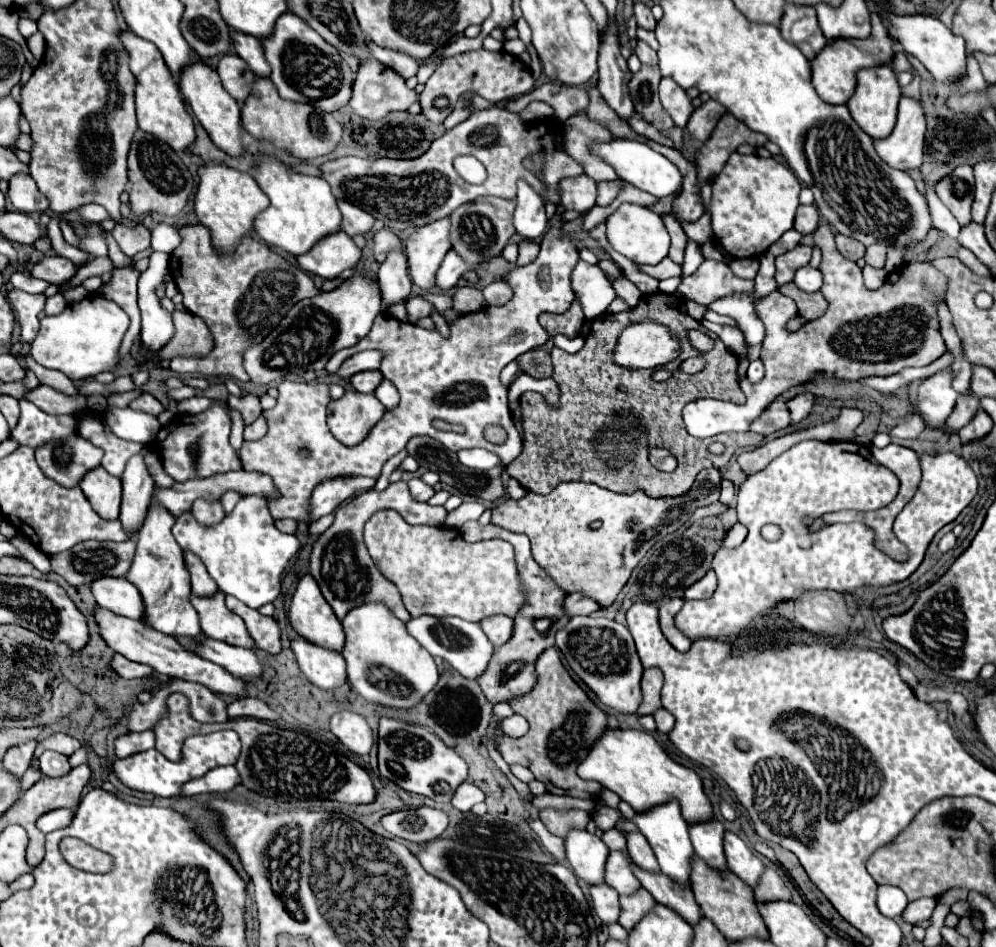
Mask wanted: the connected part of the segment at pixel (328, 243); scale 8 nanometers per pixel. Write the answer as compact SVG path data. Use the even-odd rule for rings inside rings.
M327 235L315 251L307 251L307 255L299 255L297 263L303 271L315 273L327 281L337 279L345 269L355 269L361 259L361 251L355 247L349 235Z

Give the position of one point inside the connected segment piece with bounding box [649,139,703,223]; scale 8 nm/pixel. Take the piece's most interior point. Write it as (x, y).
(686, 206)

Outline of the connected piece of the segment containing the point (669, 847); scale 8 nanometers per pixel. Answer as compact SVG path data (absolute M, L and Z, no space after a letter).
M671 801L671 803L665 803L665 805L653 807L647 813L637 813L635 819L633 819L633 823L639 827L639 831L647 837L649 845L653 847L655 857L657 857L657 861L661 865L661 871L671 881L675 881L677 885L689 887L691 885L689 883L689 877L691 877L693 845L691 845L691 839L689 839L689 825L687 825L687 821L681 815L679 803L677 801Z

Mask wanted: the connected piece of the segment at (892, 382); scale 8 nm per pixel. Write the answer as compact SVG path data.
M947 351L941 359L933 361L931 365L925 365L921 369L911 367L911 369L903 369L903 371L899 371L895 375L889 375L889 377L865 377L865 379L859 379L859 383L865 385L865 387L871 387L871 389L875 389L875 391L879 391L883 395L895 395L901 387L909 385L911 381L927 379L933 373L937 373L941 369L947 369L951 363L953 363L953 355Z

